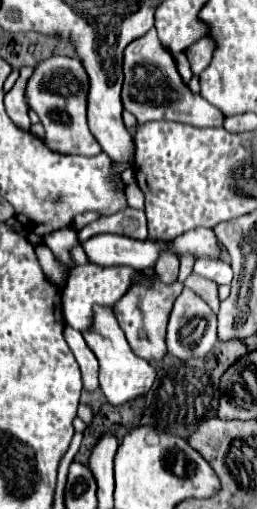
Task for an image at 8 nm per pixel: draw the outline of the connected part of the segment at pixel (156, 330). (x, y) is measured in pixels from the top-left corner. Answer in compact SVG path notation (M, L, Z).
M142 269L140 273L144 273L144 277L152 277L152 285L132 285L132 289L128 289L128 293L116 303L116 309L114 315L122 327L122 331L126 333L126 339L132 347L132 351L154 363L154 361L160 361L164 355L166 355L166 325L168 325L168 317L170 317L170 311L172 311L172 305L174 305L174 299L180 295L182 291L182 283L180 281L174 281L172 285L168 283L162 283L152 269Z

